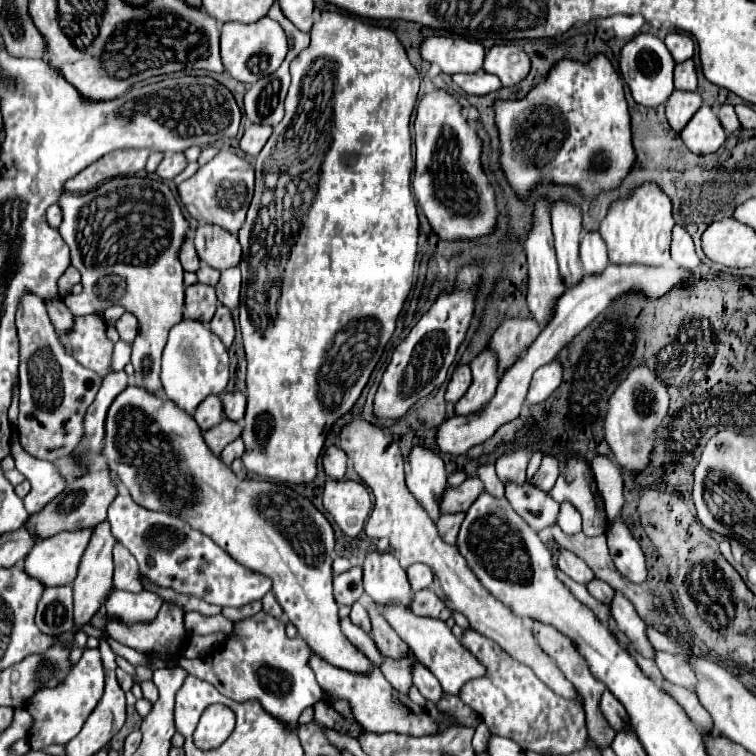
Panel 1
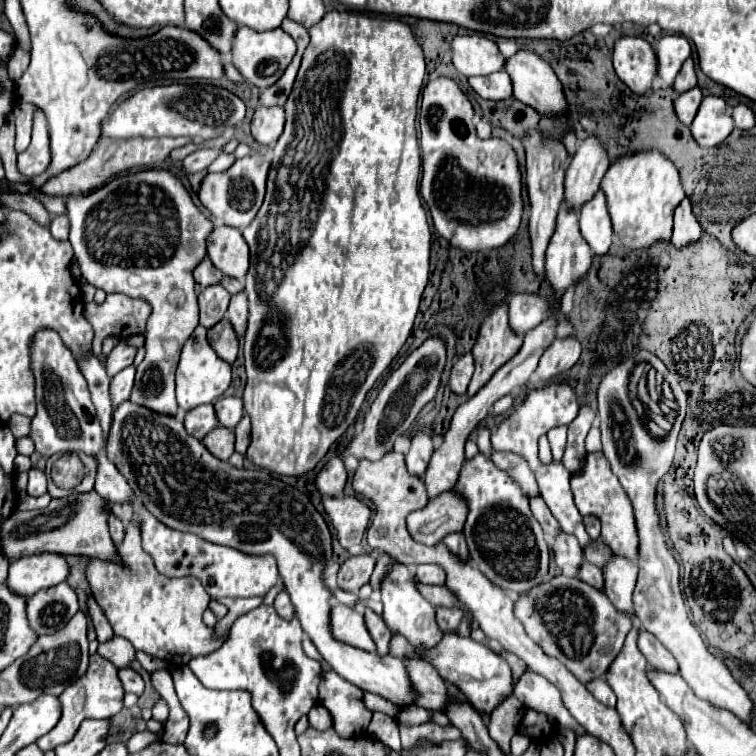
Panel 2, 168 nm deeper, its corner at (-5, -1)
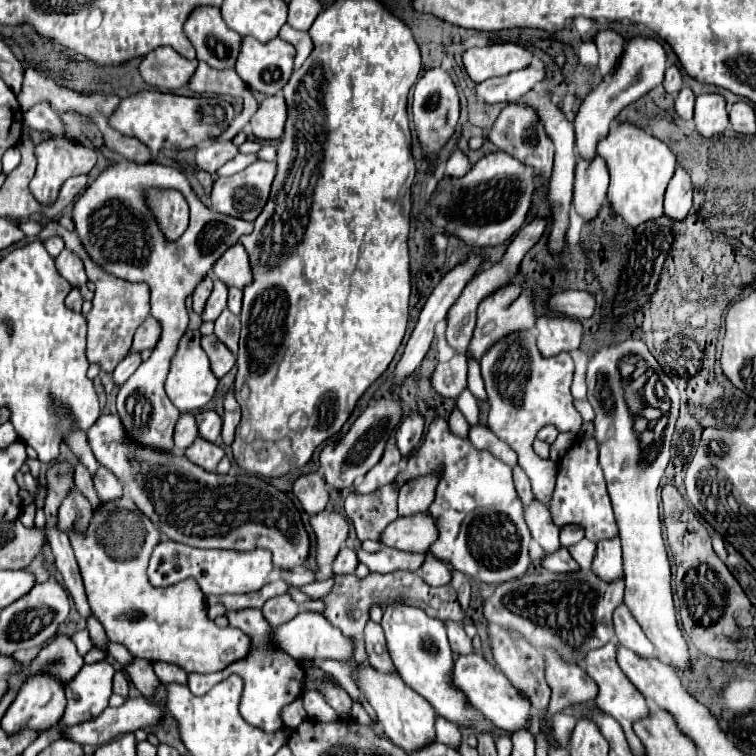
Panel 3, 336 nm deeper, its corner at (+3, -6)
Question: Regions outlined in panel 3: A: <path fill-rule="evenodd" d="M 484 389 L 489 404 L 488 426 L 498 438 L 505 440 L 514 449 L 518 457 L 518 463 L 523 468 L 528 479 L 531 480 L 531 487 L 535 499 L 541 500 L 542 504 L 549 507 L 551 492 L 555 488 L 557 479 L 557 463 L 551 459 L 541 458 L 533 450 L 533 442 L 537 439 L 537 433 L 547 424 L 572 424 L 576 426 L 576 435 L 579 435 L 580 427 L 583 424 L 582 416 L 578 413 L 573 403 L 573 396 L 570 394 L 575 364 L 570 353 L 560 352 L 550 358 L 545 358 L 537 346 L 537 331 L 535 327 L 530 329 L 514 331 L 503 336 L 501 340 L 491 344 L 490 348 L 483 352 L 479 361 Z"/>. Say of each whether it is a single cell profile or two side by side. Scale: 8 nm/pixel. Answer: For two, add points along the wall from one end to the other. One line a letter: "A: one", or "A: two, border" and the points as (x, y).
A: one

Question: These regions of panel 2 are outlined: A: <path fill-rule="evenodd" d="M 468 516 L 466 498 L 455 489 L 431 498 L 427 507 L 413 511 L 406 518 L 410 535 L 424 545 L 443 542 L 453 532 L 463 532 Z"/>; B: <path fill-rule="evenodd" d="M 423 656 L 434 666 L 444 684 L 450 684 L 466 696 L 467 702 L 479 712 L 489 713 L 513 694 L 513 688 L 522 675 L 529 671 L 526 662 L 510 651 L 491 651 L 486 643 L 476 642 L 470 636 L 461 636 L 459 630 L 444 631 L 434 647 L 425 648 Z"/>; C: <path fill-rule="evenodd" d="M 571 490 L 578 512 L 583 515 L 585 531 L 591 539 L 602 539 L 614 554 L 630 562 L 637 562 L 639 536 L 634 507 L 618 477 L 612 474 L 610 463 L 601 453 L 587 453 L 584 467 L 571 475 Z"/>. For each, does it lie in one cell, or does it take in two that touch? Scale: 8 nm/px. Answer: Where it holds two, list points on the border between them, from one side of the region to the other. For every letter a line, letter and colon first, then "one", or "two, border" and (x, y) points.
A: one
B: two, border (499, 654), (510, 669), (513, 686)
C: two, border (583, 516), (592, 513), (597, 517), (600, 524), (599, 538)

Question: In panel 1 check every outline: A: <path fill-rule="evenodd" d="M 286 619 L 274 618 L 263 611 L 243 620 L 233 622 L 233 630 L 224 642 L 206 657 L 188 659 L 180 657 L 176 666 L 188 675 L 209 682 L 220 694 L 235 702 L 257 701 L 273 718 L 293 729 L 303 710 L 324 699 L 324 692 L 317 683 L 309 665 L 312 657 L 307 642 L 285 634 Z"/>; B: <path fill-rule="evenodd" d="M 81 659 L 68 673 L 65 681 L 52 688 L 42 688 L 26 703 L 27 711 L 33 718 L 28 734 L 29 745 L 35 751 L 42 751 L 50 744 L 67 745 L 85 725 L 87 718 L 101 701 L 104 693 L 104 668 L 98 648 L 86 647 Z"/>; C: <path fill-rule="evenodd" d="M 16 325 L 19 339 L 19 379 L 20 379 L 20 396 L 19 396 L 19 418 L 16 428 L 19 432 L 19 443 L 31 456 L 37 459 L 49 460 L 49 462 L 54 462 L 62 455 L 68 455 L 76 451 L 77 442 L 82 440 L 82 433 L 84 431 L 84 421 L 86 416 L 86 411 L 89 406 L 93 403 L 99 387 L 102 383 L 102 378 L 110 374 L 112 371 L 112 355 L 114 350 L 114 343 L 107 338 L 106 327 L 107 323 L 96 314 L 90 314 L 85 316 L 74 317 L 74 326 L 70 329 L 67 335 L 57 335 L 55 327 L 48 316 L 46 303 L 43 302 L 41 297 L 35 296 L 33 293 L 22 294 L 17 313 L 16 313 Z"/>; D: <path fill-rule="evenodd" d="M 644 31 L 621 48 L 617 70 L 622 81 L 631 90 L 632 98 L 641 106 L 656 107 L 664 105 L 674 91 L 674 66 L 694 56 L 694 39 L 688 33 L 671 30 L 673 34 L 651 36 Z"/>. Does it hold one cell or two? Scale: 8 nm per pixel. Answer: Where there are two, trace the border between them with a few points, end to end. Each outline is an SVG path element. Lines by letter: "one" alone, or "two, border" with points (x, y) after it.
A: one
B: one
C: two, border (60, 335), (60, 343), (64, 348), (82, 365), (92, 369), (101, 378)
D: two, border (662, 36), (666, 49), (676, 62)

